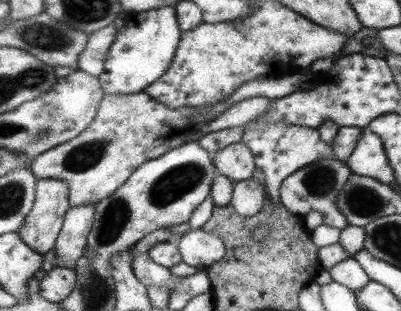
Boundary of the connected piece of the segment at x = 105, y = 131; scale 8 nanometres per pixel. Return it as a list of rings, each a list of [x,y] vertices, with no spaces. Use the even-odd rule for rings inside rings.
[[[143,91],[132,94],[108,93],[102,97],[88,127],[78,136],[33,158],[29,169],[37,179],[50,178],[66,182],[69,208],[94,204],[109,197],[140,164],[188,142],[188,136],[202,130],[212,121],[192,123],[193,116],[195,108],[168,109]]]

